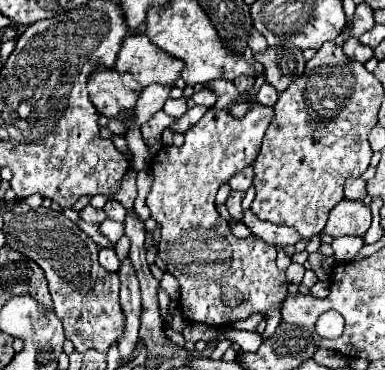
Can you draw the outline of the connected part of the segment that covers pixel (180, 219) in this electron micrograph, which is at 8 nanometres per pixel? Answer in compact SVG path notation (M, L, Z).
M258 102L250 104L250 112L244 118L230 116L228 108L216 110L210 108L202 120L186 132L186 142L182 148L176 146L164 146L150 164L152 170L152 188L146 198L146 206L152 212L152 218L160 226L160 258L166 264L168 272L178 280L180 284L180 306L182 314L192 324L206 324L212 328L228 326L236 320L246 320L252 314L262 314L266 318L266 330L262 334L262 340L270 338L280 324L280 304L286 298L288 292L288 280L284 270L278 270L276 266L276 246L268 244L256 236L248 238L236 238L230 232L228 220L224 220L216 212L216 192L220 184L228 182L230 176L240 172L242 168L250 166L256 160L256 154L260 152L260 144L264 138L264 132L274 116L274 110L270 106L262 106Z

